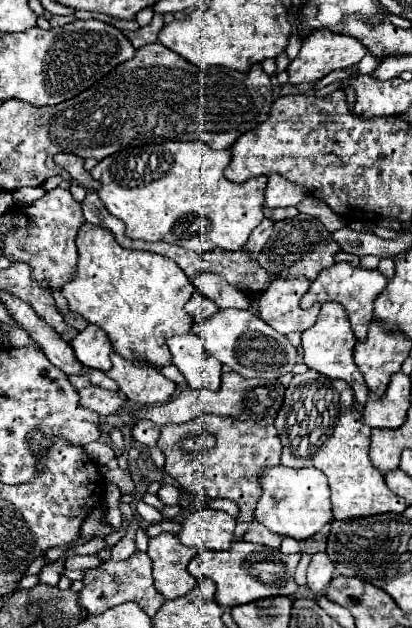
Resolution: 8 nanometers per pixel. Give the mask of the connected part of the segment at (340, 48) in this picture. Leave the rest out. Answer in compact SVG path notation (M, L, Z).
M316 30L310 34L310 38L306 38L302 42L302 48L298 52L298 56L290 62L288 72L290 72L290 84L314 84L320 78L324 78L326 74L330 74L332 70L340 70L340 68L350 68L356 66L364 56L366 56L366 48L362 46L362 42L358 42L356 38L350 36L342 36L342 34L334 34L330 30Z

